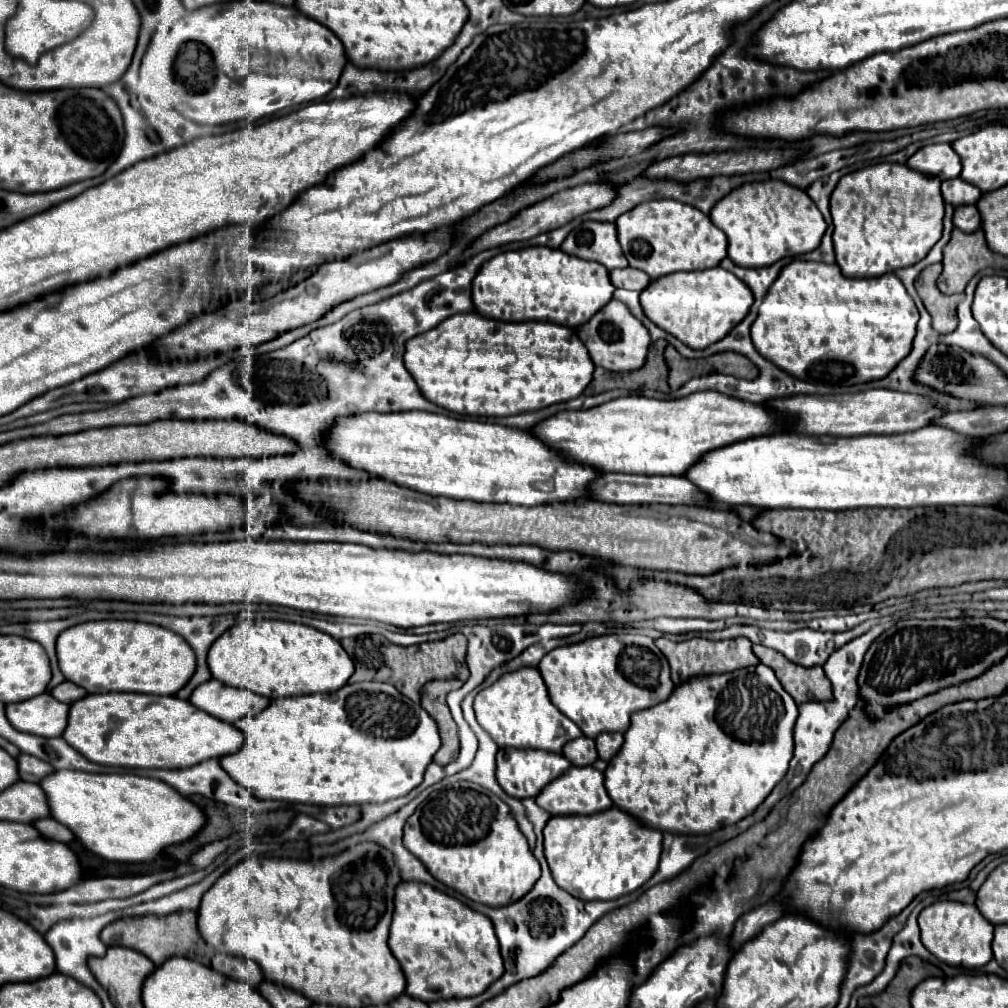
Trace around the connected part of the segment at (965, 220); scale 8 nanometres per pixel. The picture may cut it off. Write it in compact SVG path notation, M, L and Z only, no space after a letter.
M960 205L954 211L954 227L962 229L964 233L972 233L976 229L980 229L980 213L976 209L976 205Z

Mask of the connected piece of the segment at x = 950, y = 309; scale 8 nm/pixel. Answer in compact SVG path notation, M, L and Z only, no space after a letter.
M942 265L926 267L916 279L916 291L932 317L932 329L936 333L952 333L958 325L956 307L962 301L962 295L942 295L936 287L936 279L942 273Z

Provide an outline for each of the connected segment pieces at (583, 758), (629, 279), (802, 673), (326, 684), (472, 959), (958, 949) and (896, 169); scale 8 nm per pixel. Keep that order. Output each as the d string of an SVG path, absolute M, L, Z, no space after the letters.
M578 737L574 741L568 741L564 745L564 755L566 759L572 763L572 765L592 765L596 759L598 759L598 753L596 753L596 745L594 745L594 739L590 737Z
M624 267L624 269L612 269L610 271L610 281L614 287L620 289L632 289L632 291L642 291L648 287L650 277L646 273L642 273L640 269L632 269L632 267Z
M754 645L756 657L770 665L776 677L782 681L782 687L794 697L794 701L830 701L832 699L832 685L822 667L800 667L792 661L786 661L782 653L768 649L764 645Z
M244 619L236 623L228 631L224 631L222 637L218 637L218 641L214 641L208 653L208 665L214 679L232 687L248 689L262 697L272 697L272 691L278 697L332 693L344 687L350 675L354 673L354 663L350 661L348 653L342 649L342 645L334 637L320 633L318 629L308 627L308 625L298 625L290 621L278 621L278 619L276 621L274 619L258 619L258 621Z
M402 881L398 885L388 943L406 975L406 993L426 1003L480 995L504 973L492 921L426 883Z
M940 901L928 905L918 915L918 925L926 949L948 965L962 965L972 969L972 967L982 967L992 959L990 943L992 943L994 925L980 915L976 905L966 905L958 901Z
M876 163L844 175L832 197L836 263L846 277L878 277L926 257L942 237L944 199L940 179L898 163Z

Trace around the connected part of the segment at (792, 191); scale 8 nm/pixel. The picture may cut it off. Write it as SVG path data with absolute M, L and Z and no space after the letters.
M774 179L736 187L714 205L710 219L728 237L728 257L742 267L766 267L788 255L810 253L826 231L826 221L806 191Z

